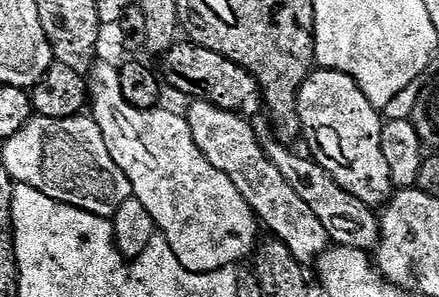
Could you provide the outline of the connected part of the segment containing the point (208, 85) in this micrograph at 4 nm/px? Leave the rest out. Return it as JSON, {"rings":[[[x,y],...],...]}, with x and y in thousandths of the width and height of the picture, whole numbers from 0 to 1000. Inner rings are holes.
{"rings":[[[405,138],[371,189],[369,209],[376,239],[371,276],[419,320],[440,320],[440,337],[483,347],[497,367],[528,374],[549,394],[576,394],[604,370],[588,273],[579,273],[579,259],[551,232],[551,219],[506,192],[506,178],[487,178],[435,138]]]}

